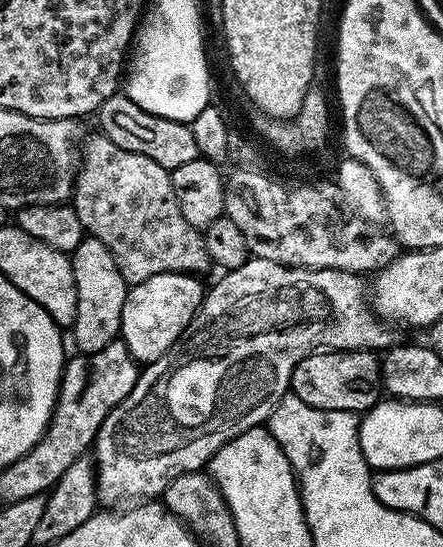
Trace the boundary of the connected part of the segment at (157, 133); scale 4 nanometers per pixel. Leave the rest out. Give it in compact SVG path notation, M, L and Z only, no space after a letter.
M117 92L105 100L97 111L98 129L104 138L113 140L117 148L125 148L129 152L137 152L141 156L149 156L149 160L161 164L161 168L172 171L181 168L181 164L189 164L189 160L200 157L197 139L193 137L190 125L177 120L169 120L157 116L153 112L145 112L126 93Z

